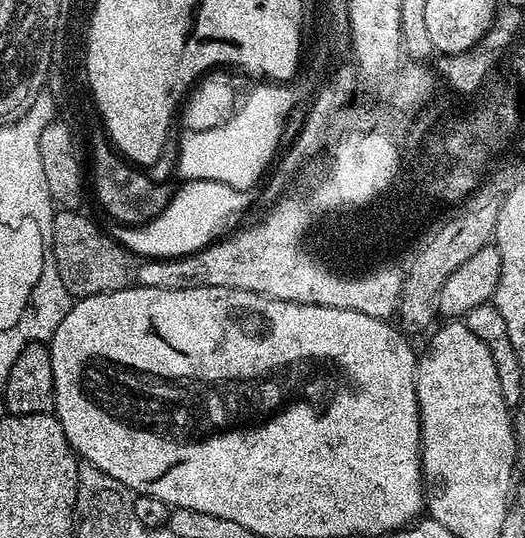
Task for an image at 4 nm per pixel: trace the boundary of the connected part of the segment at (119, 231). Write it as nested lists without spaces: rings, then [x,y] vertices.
[[[202,180],[183,182],[182,188],[175,190],[170,197],[170,204],[159,215],[145,225],[118,225],[112,231],[114,239],[127,252],[138,257],[177,257],[192,255],[203,247],[210,246],[219,237],[227,234],[229,223],[234,223],[250,207],[254,195],[250,191],[237,191],[235,184],[222,184],[214,187],[214,199],[206,199],[202,191]]]

